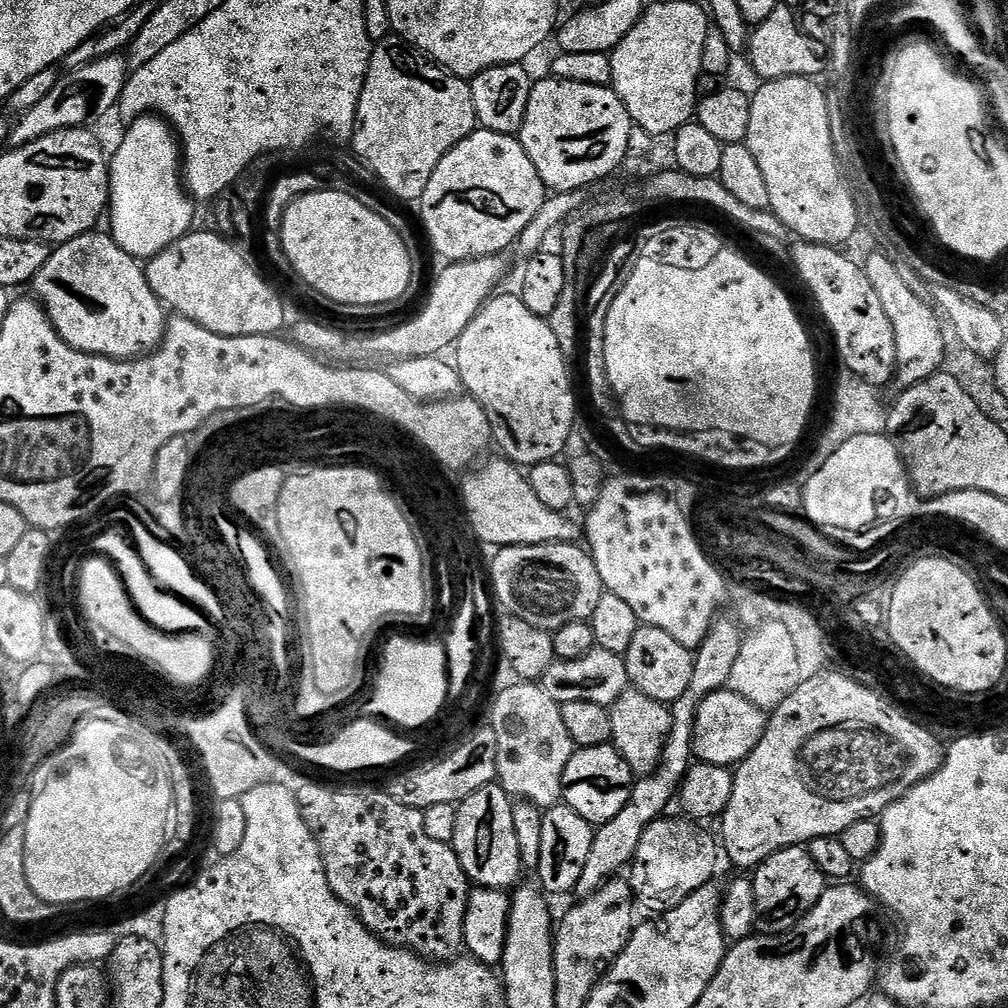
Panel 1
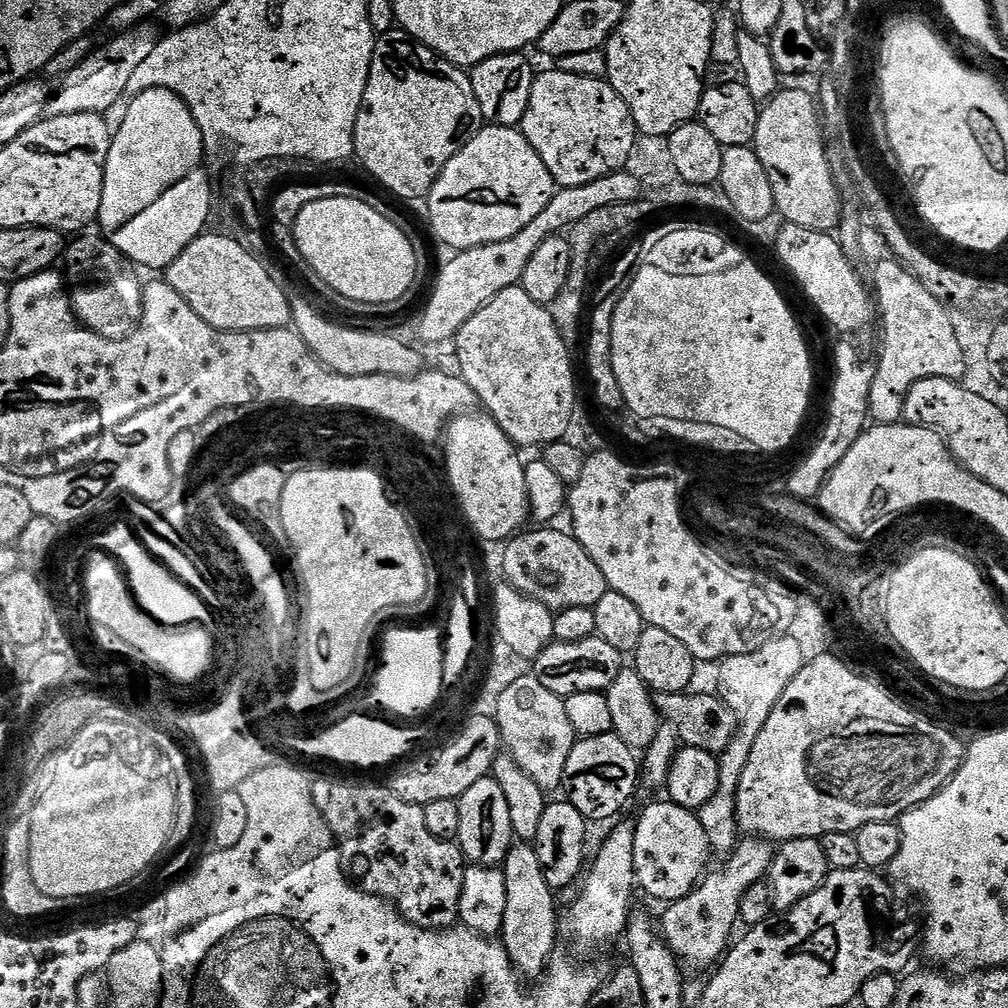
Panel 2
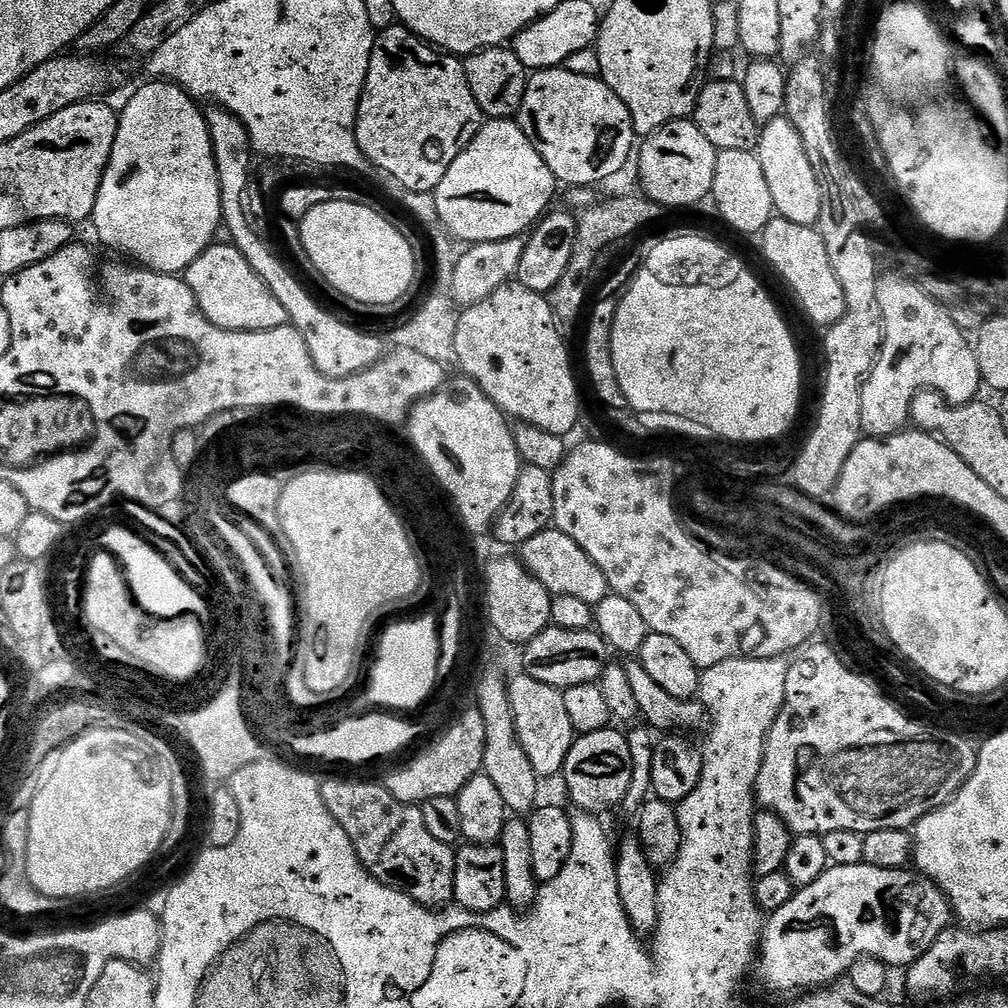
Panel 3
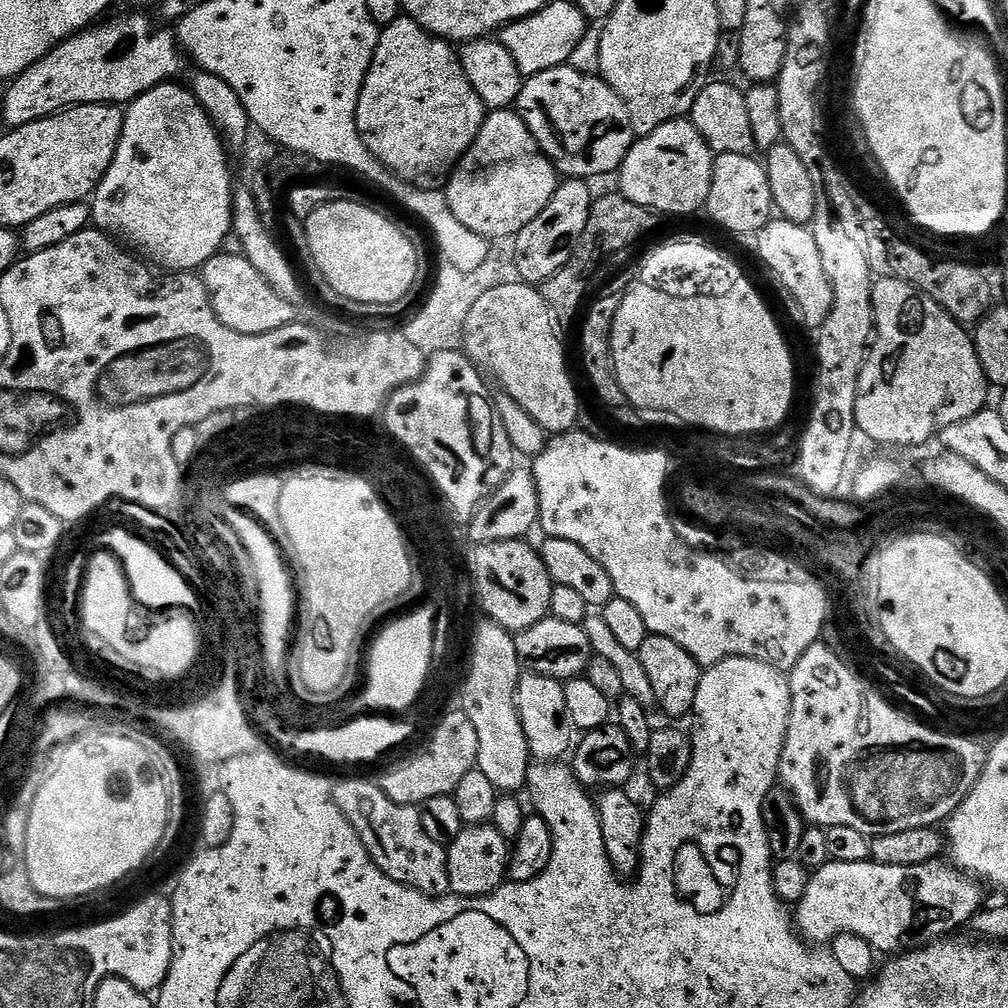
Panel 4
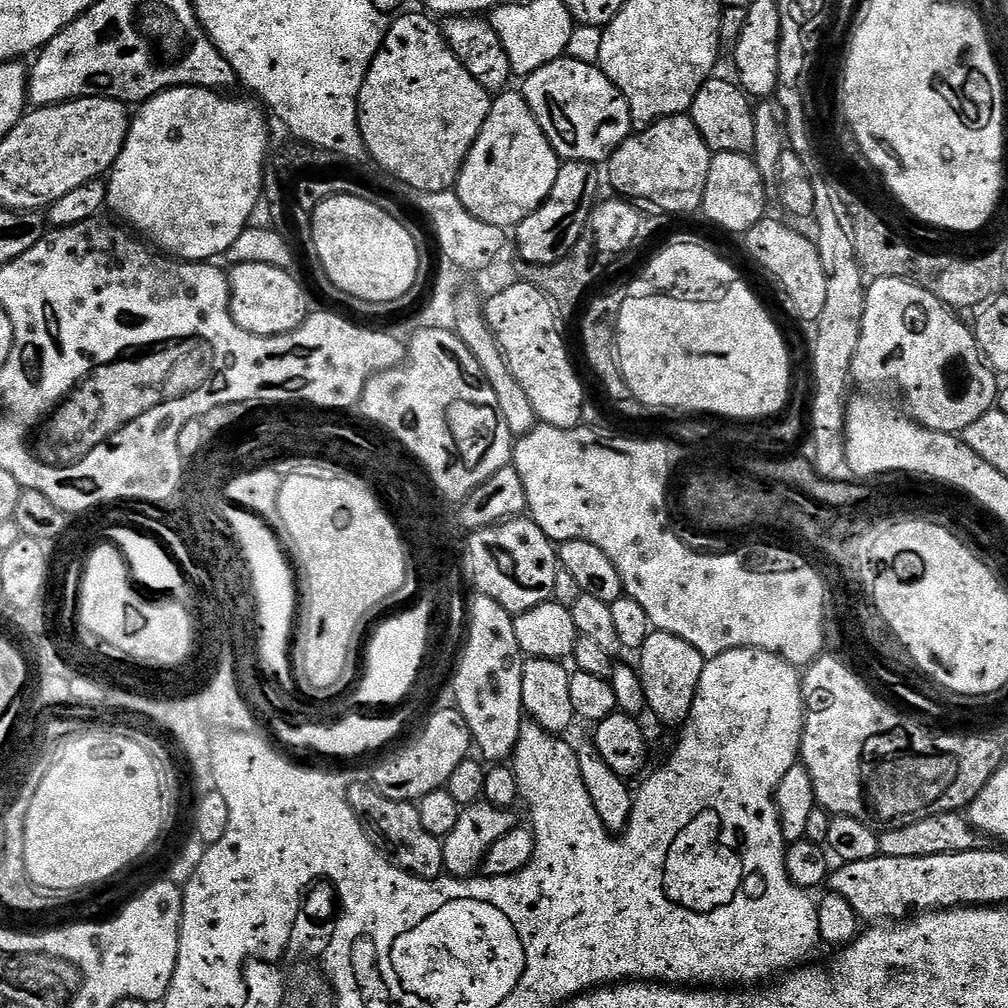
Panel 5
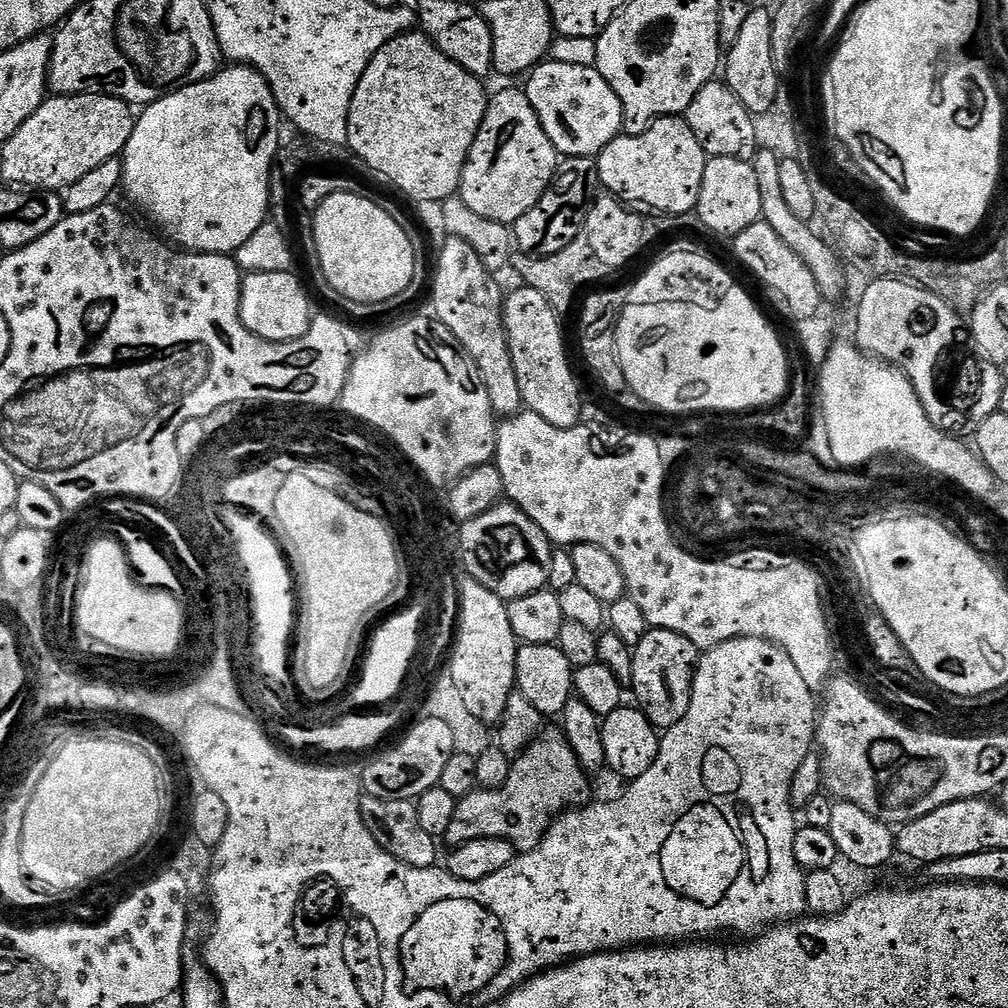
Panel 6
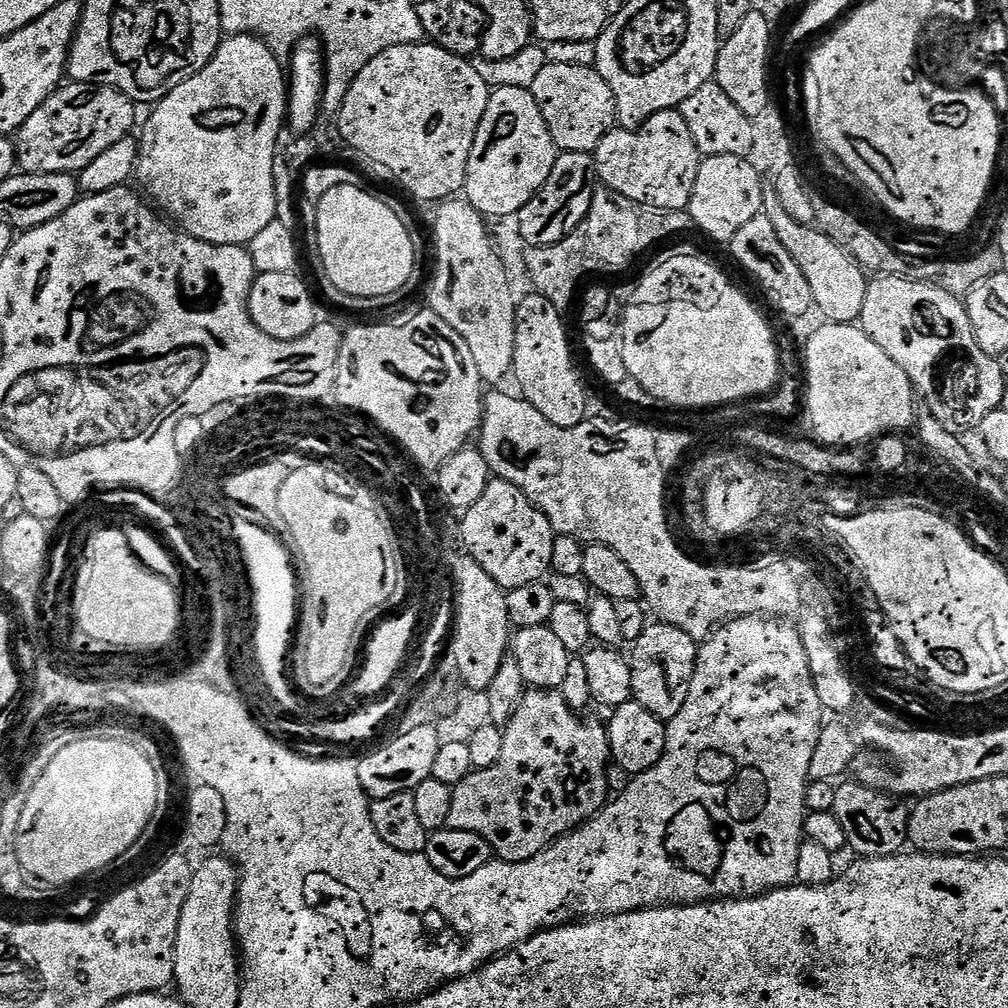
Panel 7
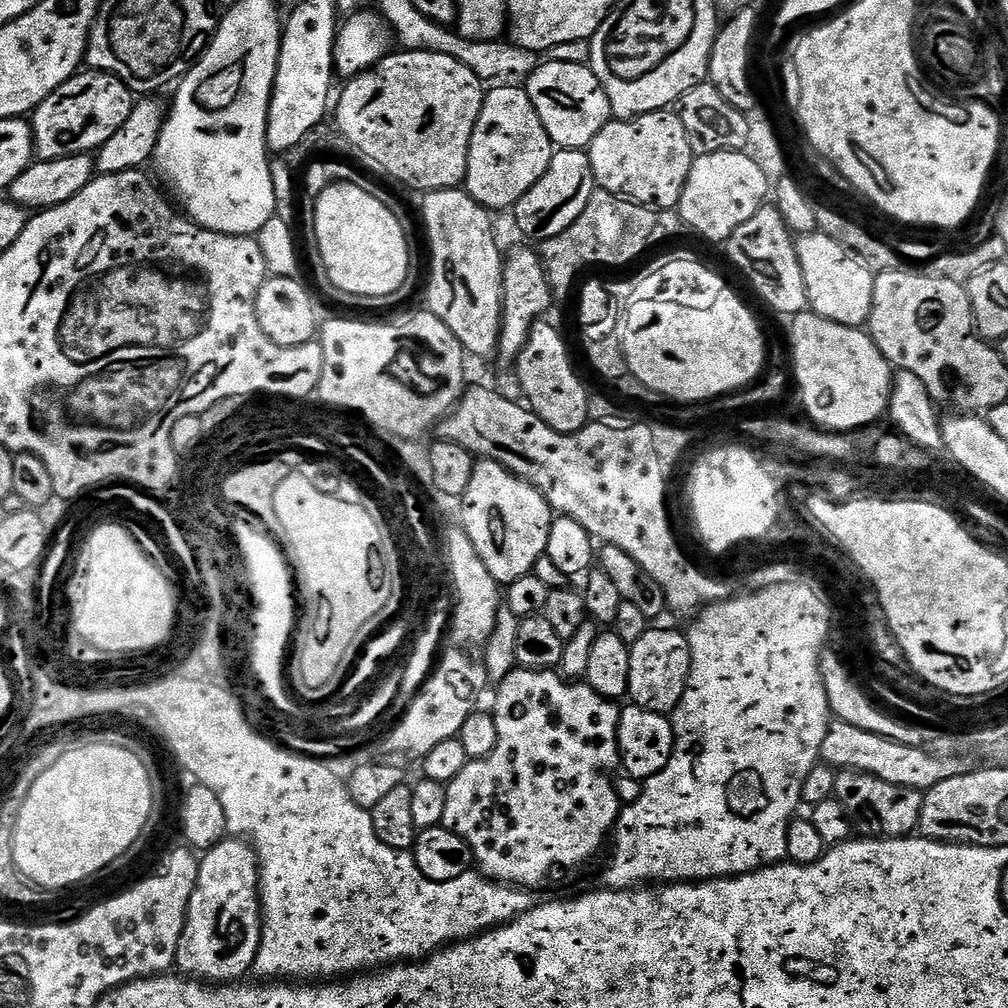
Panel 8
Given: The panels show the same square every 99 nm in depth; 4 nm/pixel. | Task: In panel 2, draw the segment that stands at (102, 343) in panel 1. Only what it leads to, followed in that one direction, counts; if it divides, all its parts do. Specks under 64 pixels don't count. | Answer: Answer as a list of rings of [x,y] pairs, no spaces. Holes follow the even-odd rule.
[[[84,234],[67,245],[66,284],[72,297],[76,319],[94,334],[107,340],[123,340],[134,331],[144,313],[144,284],[136,277],[131,260],[118,251],[103,235]]]

